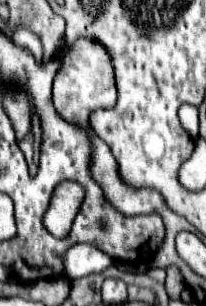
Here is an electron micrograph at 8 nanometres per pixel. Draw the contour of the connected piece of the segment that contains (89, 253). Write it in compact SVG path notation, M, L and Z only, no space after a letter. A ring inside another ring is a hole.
M78 244L72 246L64 258L62 258L64 270L62 274L66 278L80 278L80 276L88 276L94 272L102 272L108 266L114 266L114 260L108 254L102 254L102 250L98 250L96 246L86 246L86 244Z

